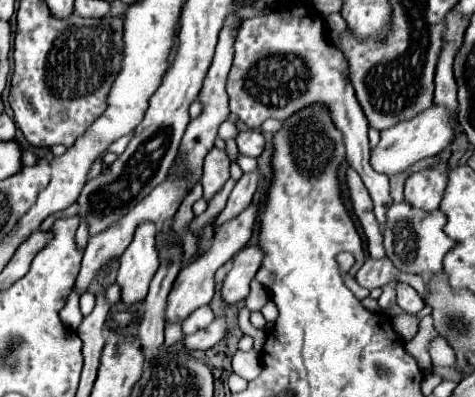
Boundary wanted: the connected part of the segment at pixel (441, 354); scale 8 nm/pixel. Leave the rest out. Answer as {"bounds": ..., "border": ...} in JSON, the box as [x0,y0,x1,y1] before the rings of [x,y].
{"bounds":[429,338,455,366],"border":[[[443,338],[433,340],[431,346],[429,346],[429,352],[431,352],[431,358],[433,358],[435,364],[455,366],[455,352],[453,352],[453,348]]]}

